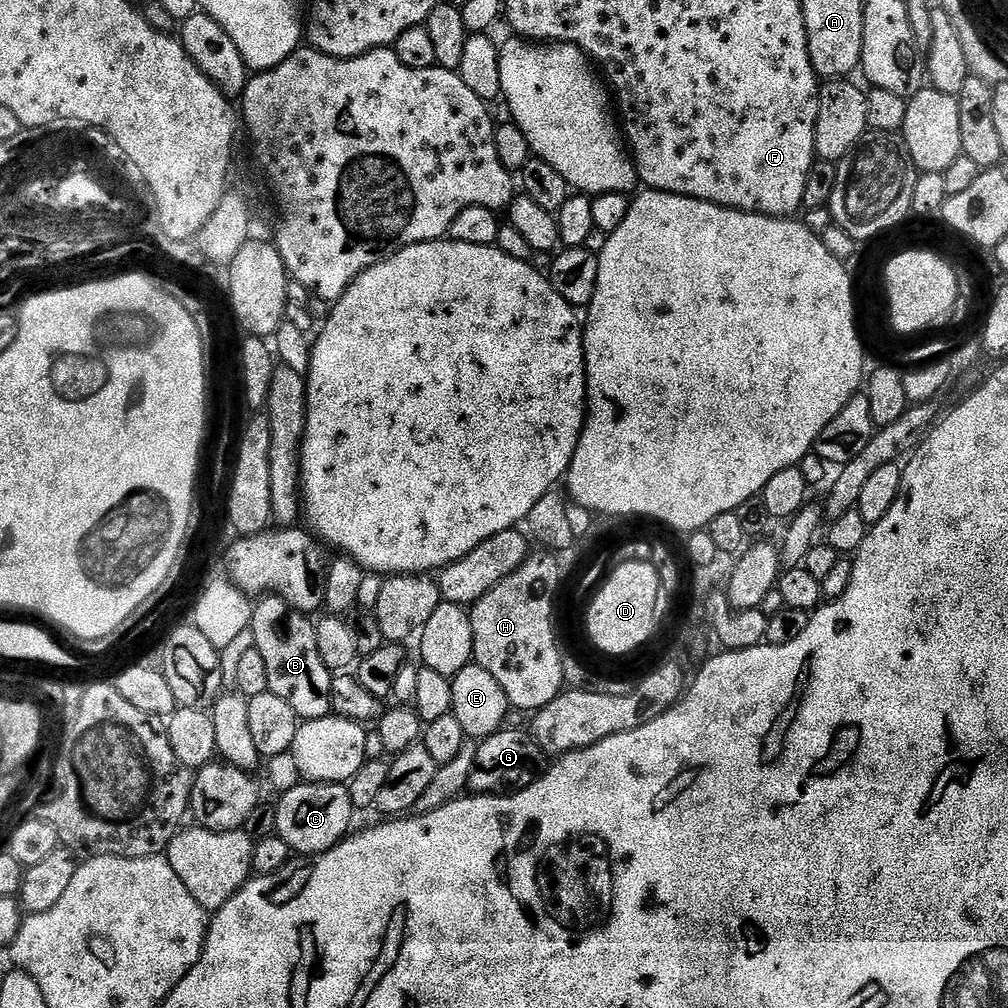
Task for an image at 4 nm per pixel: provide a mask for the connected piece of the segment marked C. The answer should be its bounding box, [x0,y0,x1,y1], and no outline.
[274,780,354,858]

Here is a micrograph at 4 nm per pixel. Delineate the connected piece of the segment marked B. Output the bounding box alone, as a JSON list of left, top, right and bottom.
[251,594,334,721]

